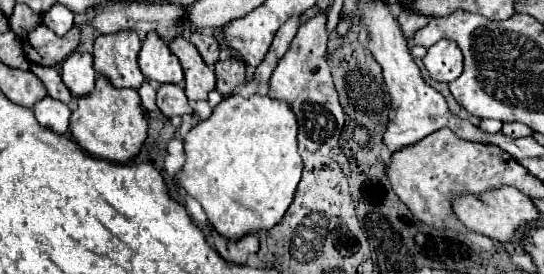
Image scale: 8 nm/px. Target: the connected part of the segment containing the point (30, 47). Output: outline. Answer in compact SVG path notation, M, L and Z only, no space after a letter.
M38 25L32 33L28 33L22 39L22 47L24 47L24 53L30 59L30 63L36 63L42 67L52 67L70 57L70 53L76 49L78 39L80 39L80 33L76 27L72 31L68 31L68 35L58 37L48 27Z

